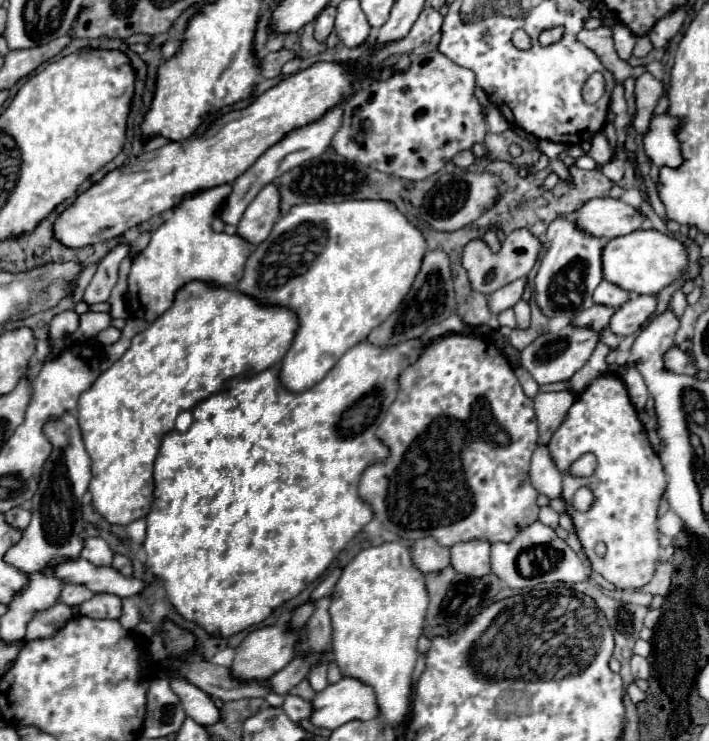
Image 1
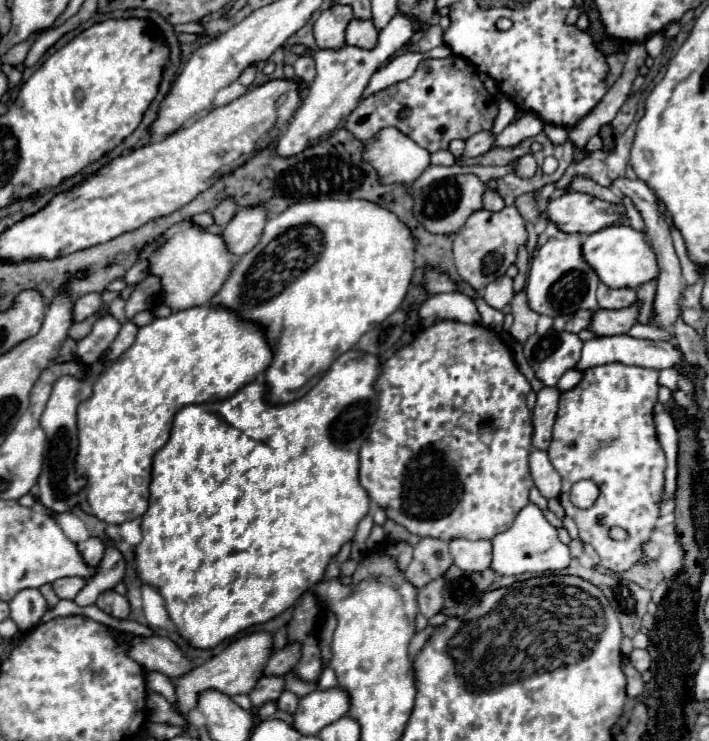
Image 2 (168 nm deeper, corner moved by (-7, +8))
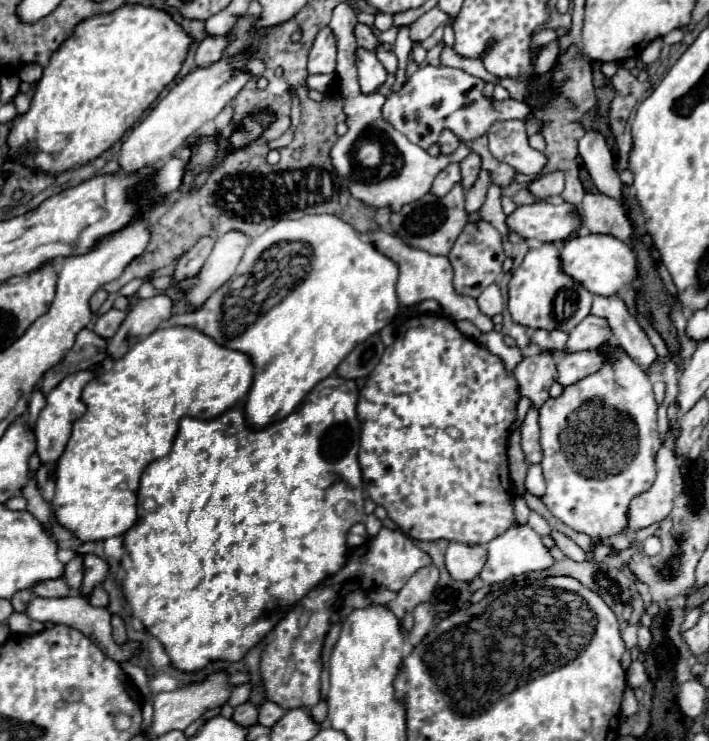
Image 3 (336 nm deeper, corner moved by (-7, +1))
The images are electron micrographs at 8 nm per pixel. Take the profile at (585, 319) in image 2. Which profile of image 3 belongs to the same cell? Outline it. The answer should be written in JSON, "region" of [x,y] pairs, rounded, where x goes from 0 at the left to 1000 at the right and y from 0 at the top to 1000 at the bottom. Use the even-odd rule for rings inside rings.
{"region":[[[748,445],[748,464],[759,467],[762,472],[793,472],[795,470],[795,459],[801,459],[798,448],[790,445],[779,445],[779,448],[767,448],[767,445]]]}

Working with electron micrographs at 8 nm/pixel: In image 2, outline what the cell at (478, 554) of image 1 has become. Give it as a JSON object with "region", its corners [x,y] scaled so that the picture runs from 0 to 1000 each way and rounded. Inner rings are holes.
{"region":[[[643,727],[635,730],[635,746],[640,762],[652,771],[685,771],[694,760],[694,733],[691,730],[663,730],[663,727]]]}

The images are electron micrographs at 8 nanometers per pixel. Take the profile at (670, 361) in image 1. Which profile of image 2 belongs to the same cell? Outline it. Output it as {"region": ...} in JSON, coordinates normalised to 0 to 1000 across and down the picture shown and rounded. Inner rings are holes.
{"region":[[[866,452],[866,455],[841,455],[835,460],[824,463],[821,471],[821,484],[815,487],[812,498],[824,501],[841,493],[855,493],[855,490],[880,490],[880,493],[900,493],[900,495],[914,495],[914,498],[939,498],[939,495],[956,495],[965,493],[965,479],[962,474],[945,463],[945,460],[917,460],[917,457],[894,457],[886,452]]]}

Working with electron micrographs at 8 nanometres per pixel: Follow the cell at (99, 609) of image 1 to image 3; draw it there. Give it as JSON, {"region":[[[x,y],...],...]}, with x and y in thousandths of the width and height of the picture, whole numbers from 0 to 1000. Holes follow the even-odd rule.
{"region":[[[158,831],[158,861],[161,861],[161,866],[164,866],[166,872],[172,872],[172,869],[181,866],[181,864],[178,864],[175,839],[172,839],[172,834],[166,834],[166,831]]]}

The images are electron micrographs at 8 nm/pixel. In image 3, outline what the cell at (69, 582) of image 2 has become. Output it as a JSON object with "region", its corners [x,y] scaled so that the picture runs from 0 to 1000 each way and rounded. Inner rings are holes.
{"region":[[[73,780],[73,783],[62,783],[51,791],[42,794],[45,802],[51,804],[65,804],[65,807],[79,807],[79,804],[96,804],[96,794],[90,794],[90,783],[87,780]]]}

